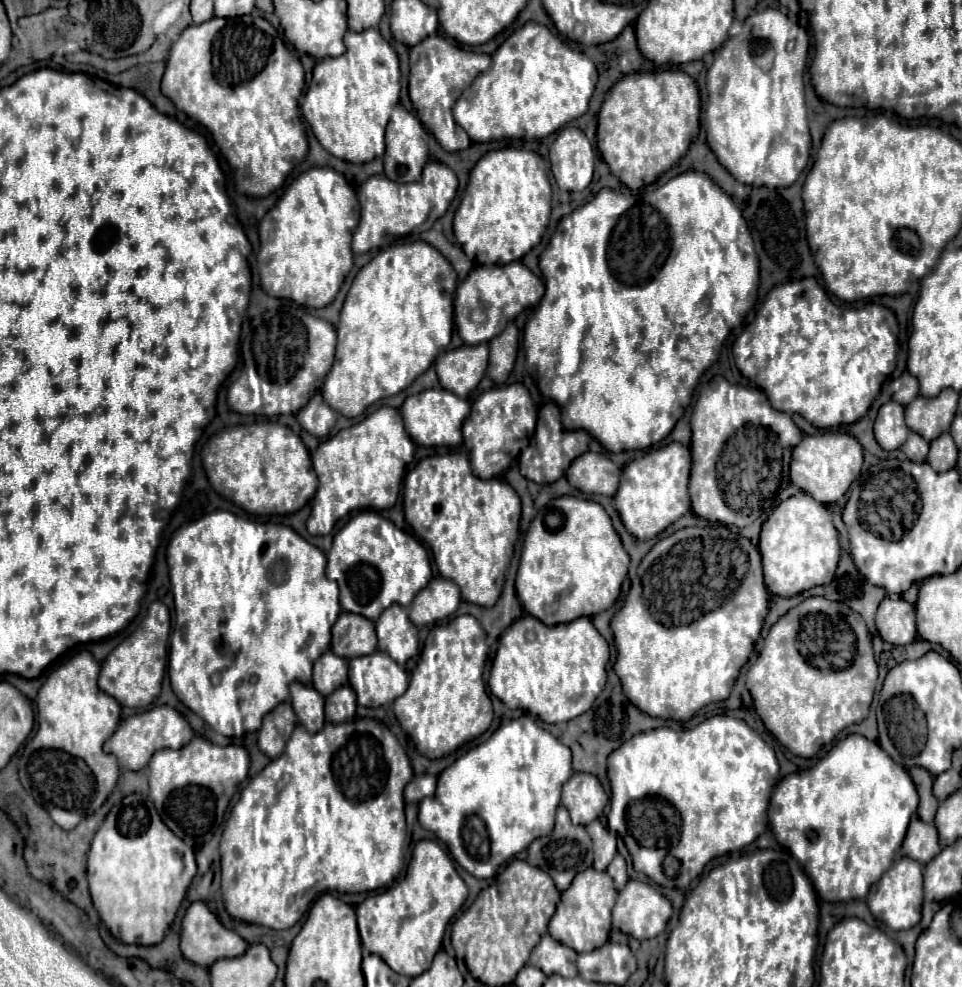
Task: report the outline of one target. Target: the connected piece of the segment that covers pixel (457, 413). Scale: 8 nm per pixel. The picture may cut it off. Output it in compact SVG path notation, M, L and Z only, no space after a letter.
M427 389L417 395L411 395L405 399L401 407L401 415L405 421L405 429L409 437L425 447L437 447L437 445L459 445L463 441L463 423L469 417L469 401L461 399L459 395L445 391L445 389Z

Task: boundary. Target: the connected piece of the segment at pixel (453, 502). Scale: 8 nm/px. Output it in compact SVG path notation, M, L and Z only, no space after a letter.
M461 453L433 455L421 459L417 467L405 476L403 485L405 519L415 535L431 549L439 573L453 579L461 587L461 597L481 607L493 607L501 595L505 569L513 557L513 547L520 536L521 503L515 489L503 479L479 479L471 473L469 459Z

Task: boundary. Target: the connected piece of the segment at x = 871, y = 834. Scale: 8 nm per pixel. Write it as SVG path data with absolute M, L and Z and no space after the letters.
M847 735L811 769L783 777L769 804L775 839L803 865L823 901L865 899L869 887L891 867L909 819L917 809L909 773L863 735Z

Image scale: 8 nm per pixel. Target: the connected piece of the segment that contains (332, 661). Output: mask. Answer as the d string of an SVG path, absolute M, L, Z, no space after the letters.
M333 651L323 653L313 665L313 685L321 695L329 695L337 687L347 685L347 659L333 655Z

